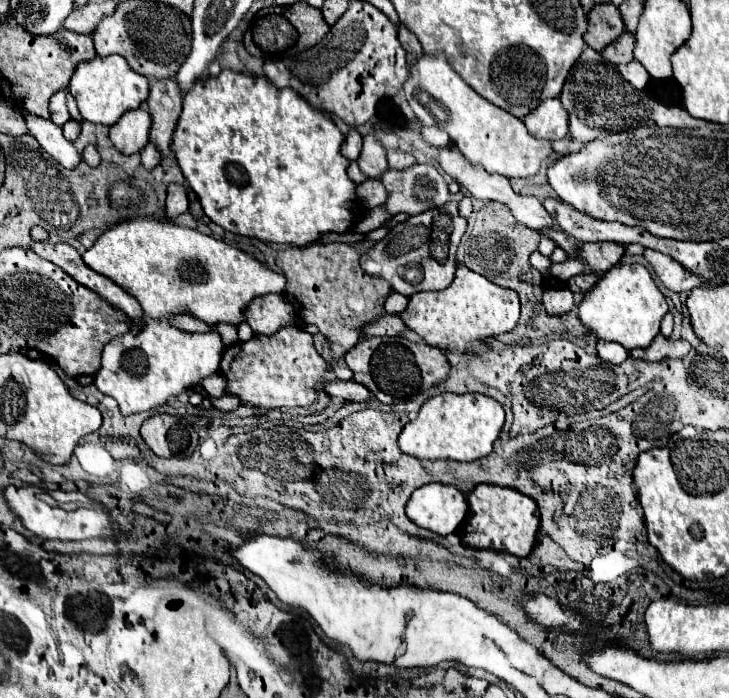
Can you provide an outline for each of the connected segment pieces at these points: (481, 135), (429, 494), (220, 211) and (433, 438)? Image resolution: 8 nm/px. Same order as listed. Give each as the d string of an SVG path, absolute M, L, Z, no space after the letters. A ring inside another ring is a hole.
M423 56L411 66L409 78L403 86L409 106L423 126L435 126L449 134L451 144L471 160L479 164L485 172L501 174L507 178L529 178L535 176L541 164L553 152L549 140L533 138L525 124L511 116L509 112L499 110L473 88L469 88L447 64L445 56Z
M427 484L415 490L405 512L419 528L439 536L453 534L467 514L467 500L461 490L449 484Z
M223 70L217 78L199 78L195 82L195 86L183 94L183 112L179 116L177 128L173 132L173 142L171 142L171 150L179 162L179 168L185 176L185 180L189 182L191 190L199 196L199 202L205 210L205 214L221 228L233 232L233 234L243 234L243 236L251 236L251 238L259 238L263 242L275 242L275 244L293 244L293 246L303 246L309 242L315 242L319 234L323 232L345 232L351 228L353 220L355 220L355 184L349 180L347 176L347 166L349 160L339 152L339 146L343 142L343 134L339 132L339 128L325 118L323 112L315 110L313 106L309 106L299 94L295 94L293 90L277 90L265 76L249 76L249 74L241 74L241 72L231 72L231 70Z
M439 394L429 398L415 420L411 420L399 434L399 448L403 454L419 460L455 460L473 462L487 456L503 428L503 406L483 394Z

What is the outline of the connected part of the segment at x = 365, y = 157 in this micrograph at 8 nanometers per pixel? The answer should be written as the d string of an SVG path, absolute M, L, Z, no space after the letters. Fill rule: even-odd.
M373 134L363 138L363 152L361 152L357 164L359 164L361 172L367 176L367 180L377 180L387 170L385 150Z

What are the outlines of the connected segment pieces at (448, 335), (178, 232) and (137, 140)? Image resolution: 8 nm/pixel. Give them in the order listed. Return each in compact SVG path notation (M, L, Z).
M457 262L455 280L449 288L437 292L417 292L409 298L407 308L397 316L429 346L459 352L463 356L471 346L481 346L493 336L511 332L519 320L519 314L521 304L515 290L497 286L477 272L471 272L463 262Z
M135 216L131 220L119 222L119 226L111 226L109 230L105 230L97 238L93 248L89 248L83 254L83 260L89 268L93 268L99 274L109 276L123 290L133 294L141 302L141 306L147 314L147 320L135 322L135 328L131 328L131 332L113 338L103 348L101 370L95 376L95 386L99 388L99 392L113 396L117 400L123 416L131 416L131 414L139 414L139 412L147 412L147 410L165 406L169 398L193 390L195 386L201 384L203 378L211 376L219 370L219 360L225 350L219 334L215 334L215 332L189 334L189 332L171 328L167 322L169 314L181 314L185 308L189 308L195 318L201 318L211 326L217 322L239 324L243 320L245 306L255 296L283 294L285 282L287 282L283 274L269 270L255 258L225 244L223 240L205 236L205 234L185 228L185 226L171 224L167 220L161 222L161 220L153 220L153 218L145 218L145 216Z
M137 108L137 110L125 112L117 120L117 124L111 126L109 138L121 154L135 154L143 150L143 146L149 142L149 128L151 128L149 112L143 108Z

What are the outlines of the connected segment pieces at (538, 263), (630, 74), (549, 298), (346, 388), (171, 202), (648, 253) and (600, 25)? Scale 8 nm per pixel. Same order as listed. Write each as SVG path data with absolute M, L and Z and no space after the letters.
M533 252L533 254L529 256L529 262L531 262L531 266L537 268L539 272L545 272L545 270L551 266L551 260L549 260L547 256L543 256L541 252Z
M633 60L631 64L621 64L621 66L617 66L617 70L619 70L621 76L623 76L631 86L635 86L637 90L645 88L645 84L647 84L647 80L649 80L647 70L645 70L637 60Z
M567 286L545 290L543 306L551 316L561 316L573 308L573 292Z
M351 380L351 382L327 382L323 386L323 390L329 396L339 396L345 402L367 402L371 398L371 392L367 392L367 388L363 388L363 384Z
M169 184L167 188L167 206L165 206L165 216L167 220L177 218L179 214L187 212L187 194L183 190L183 186L179 184Z
M645 250L645 260L651 264L655 276L661 280L661 284L673 292L691 292L693 288L701 286L701 278L681 268L671 256L665 256L657 250Z
M599 4L593 10L589 10L589 14L587 14L587 36L583 36L587 46L601 52L621 32L623 32L623 20L619 16L617 6Z

